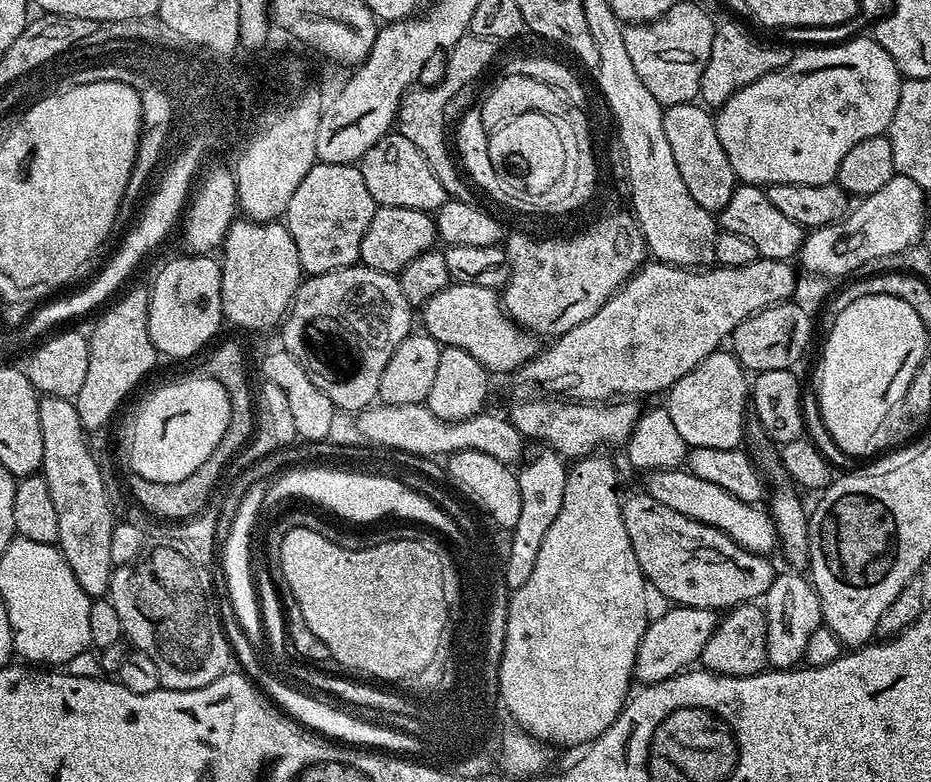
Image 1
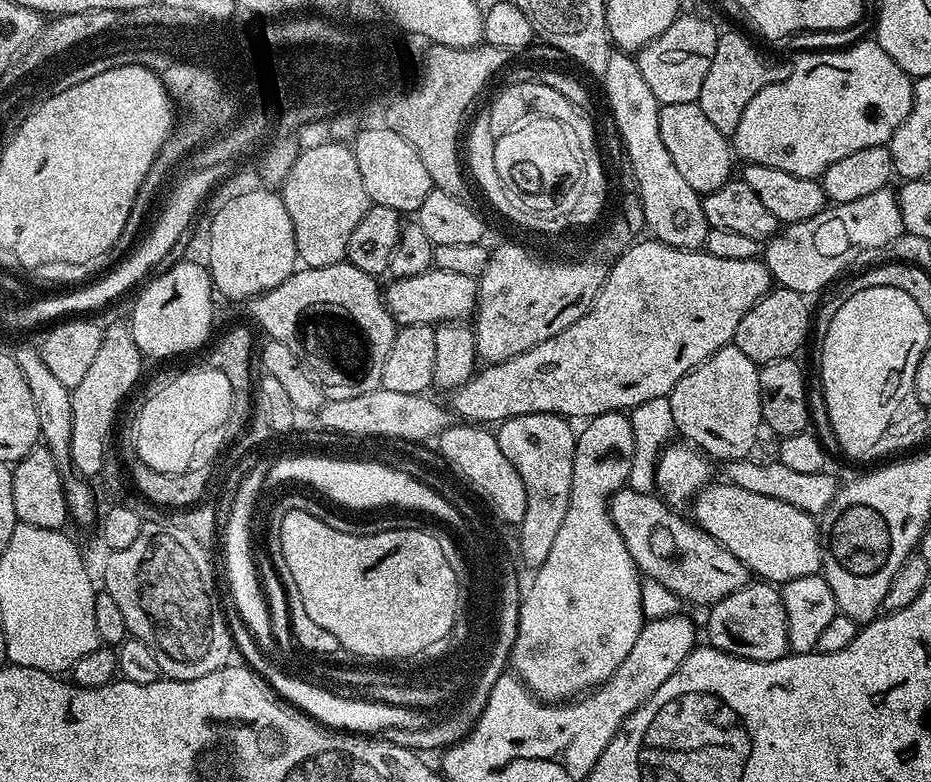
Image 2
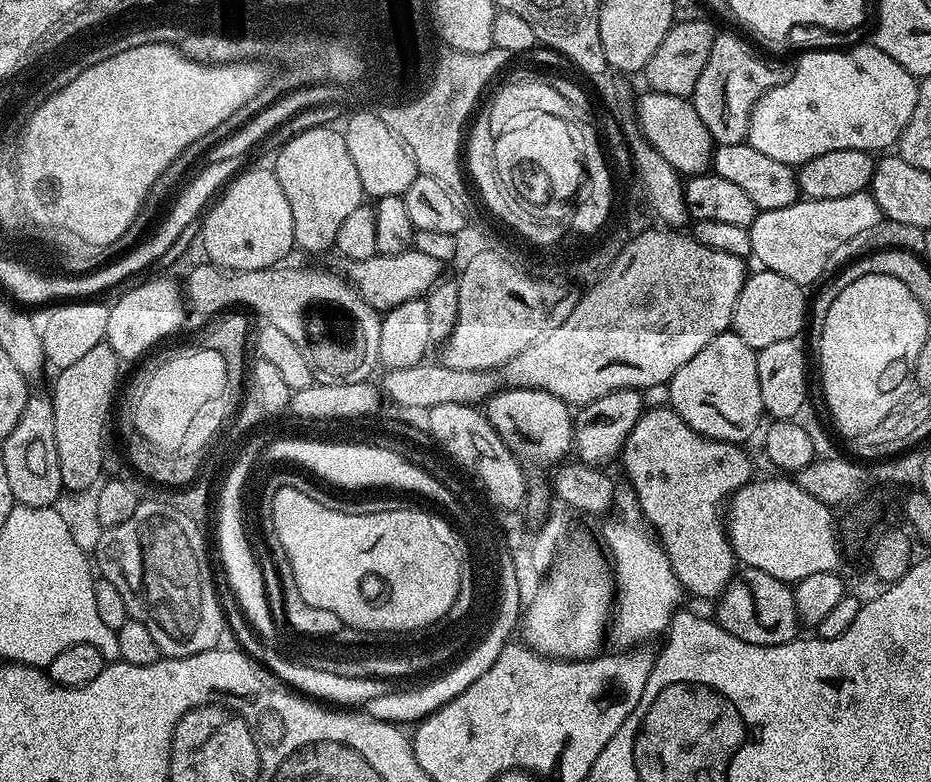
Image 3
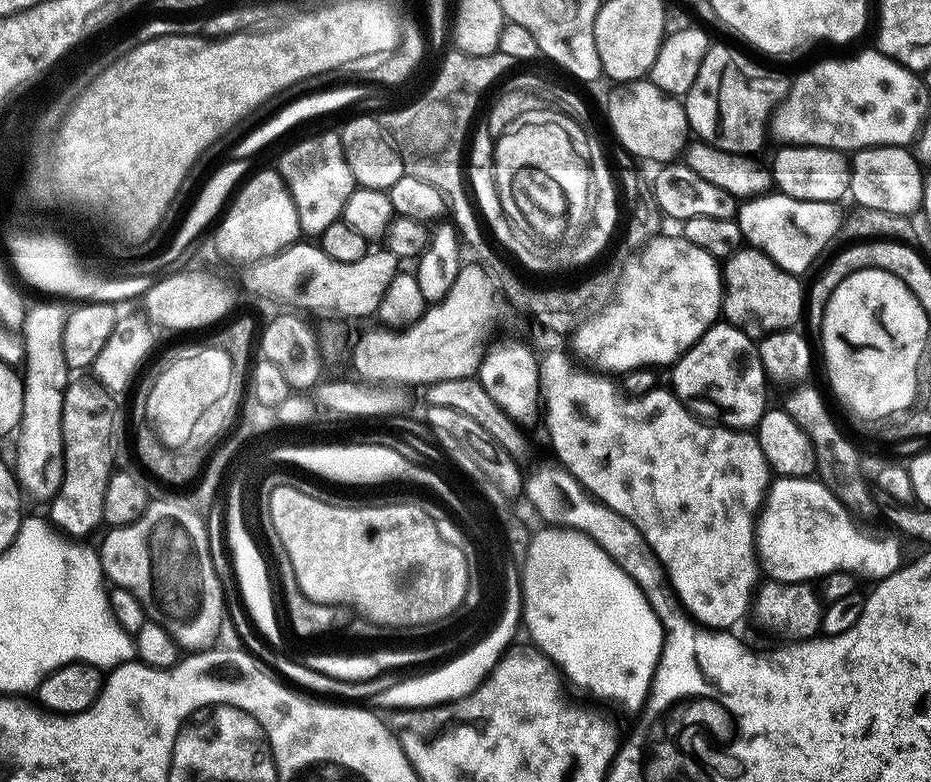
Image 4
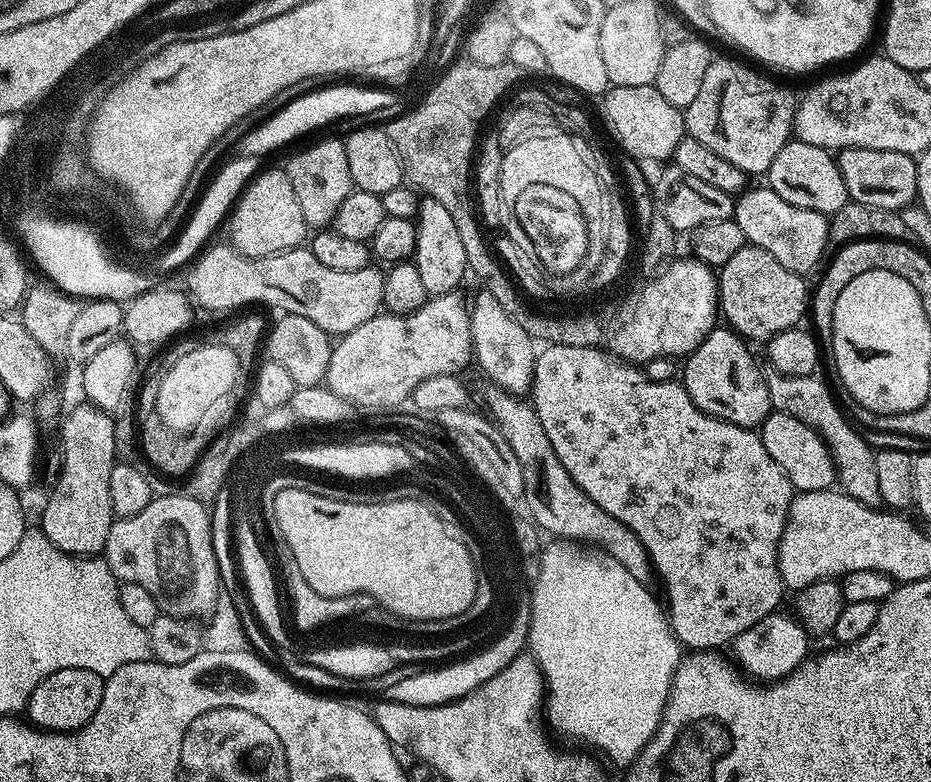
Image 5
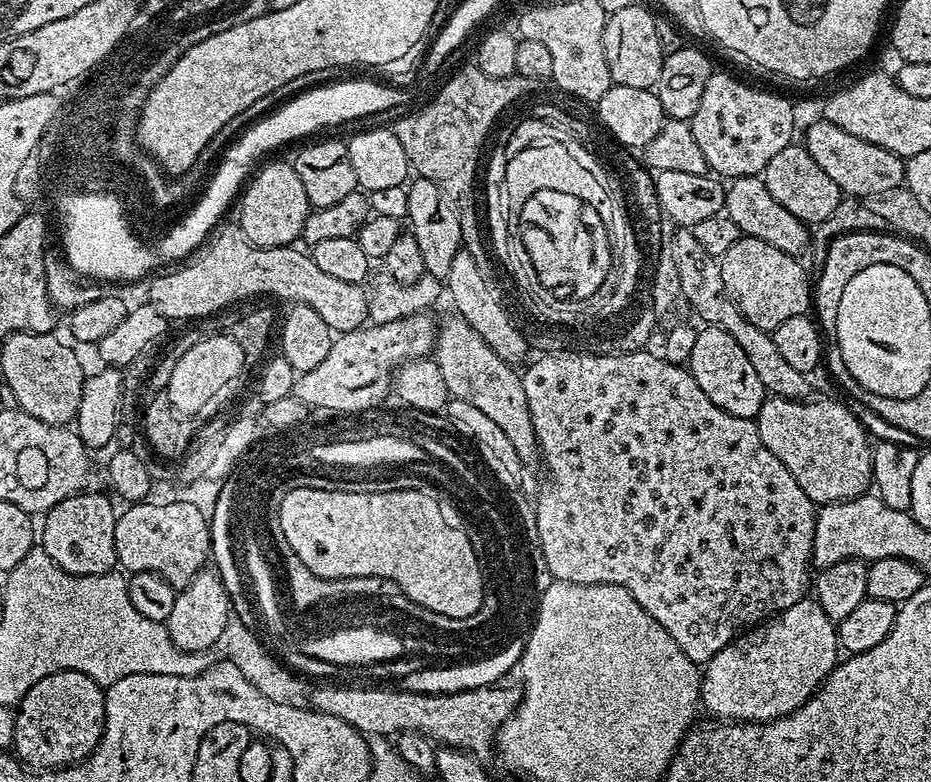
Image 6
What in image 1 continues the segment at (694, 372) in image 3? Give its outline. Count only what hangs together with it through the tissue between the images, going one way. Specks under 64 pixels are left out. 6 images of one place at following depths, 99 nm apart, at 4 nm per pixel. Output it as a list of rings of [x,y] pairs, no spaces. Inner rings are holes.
[[[717,350],[712,352],[694,370],[682,374],[666,393],[666,407],[674,422],[675,429],[682,434],[689,449],[710,447],[711,449],[730,450],[740,448],[744,443],[744,419],[750,416],[750,376],[740,365],[731,351]]]

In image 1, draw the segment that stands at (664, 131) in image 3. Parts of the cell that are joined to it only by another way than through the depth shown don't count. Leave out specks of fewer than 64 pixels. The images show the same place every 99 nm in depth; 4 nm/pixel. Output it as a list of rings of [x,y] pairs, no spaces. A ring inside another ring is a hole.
[[[696,102],[669,104],[664,108],[662,130],[666,130],[666,142],[670,142],[678,174],[682,174],[682,182],[686,182],[686,190],[690,190],[694,202],[707,212],[721,212],[726,202],[730,202],[730,194],[734,194],[738,181],[730,166],[730,158],[726,158],[726,150],[722,150],[722,142],[718,142],[713,113]]]

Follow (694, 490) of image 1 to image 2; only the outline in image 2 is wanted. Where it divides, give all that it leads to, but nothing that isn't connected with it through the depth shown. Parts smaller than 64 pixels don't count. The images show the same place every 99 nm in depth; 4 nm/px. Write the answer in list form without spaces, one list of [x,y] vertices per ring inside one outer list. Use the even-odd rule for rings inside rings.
[[[729,482],[716,483],[709,483],[707,488],[696,495],[690,505],[690,511],[696,515],[694,520],[698,527],[703,532],[709,532],[719,544],[730,550],[734,558],[738,558],[747,566],[749,573],[756,575],[757,572],[761,581],[782,586],[787,580],[815,576],[821,571],[820,529],[812,514],[779,501],[778,498],[763,497],[762,494],[751,493]]]

